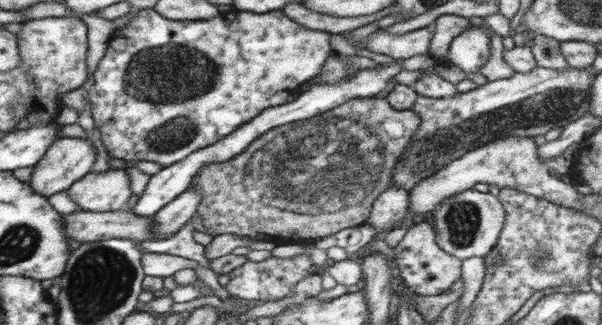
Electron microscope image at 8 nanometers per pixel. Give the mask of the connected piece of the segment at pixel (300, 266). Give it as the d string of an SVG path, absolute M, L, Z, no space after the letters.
M293 255L292 257L270 256L260 262L246 261L240 267L231 269L222 279L222 286L229 296L244 300L278 301L286 297L292 287L311 273L311 259L306 255Z

